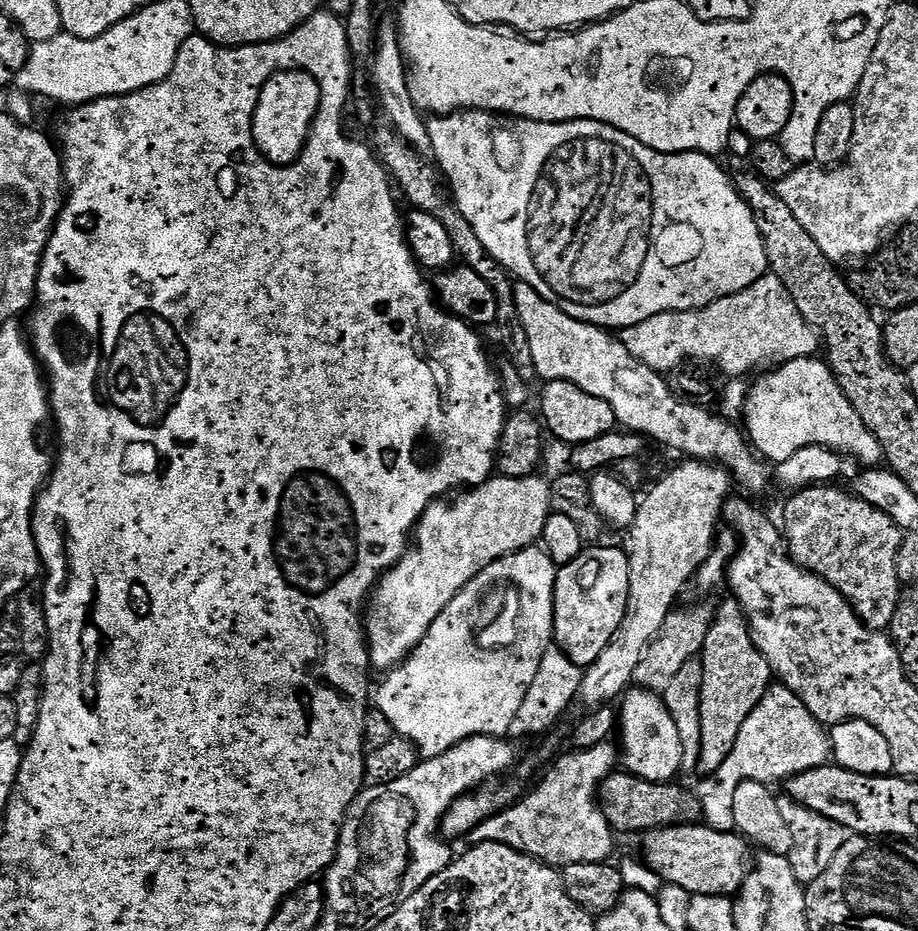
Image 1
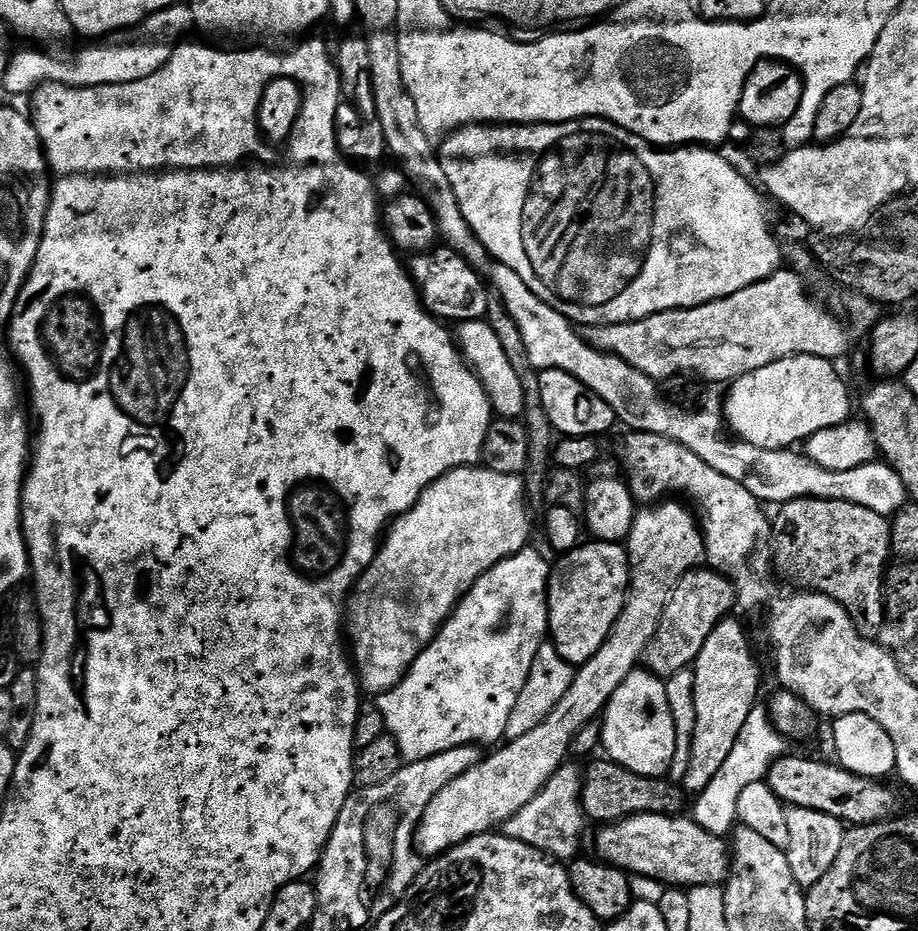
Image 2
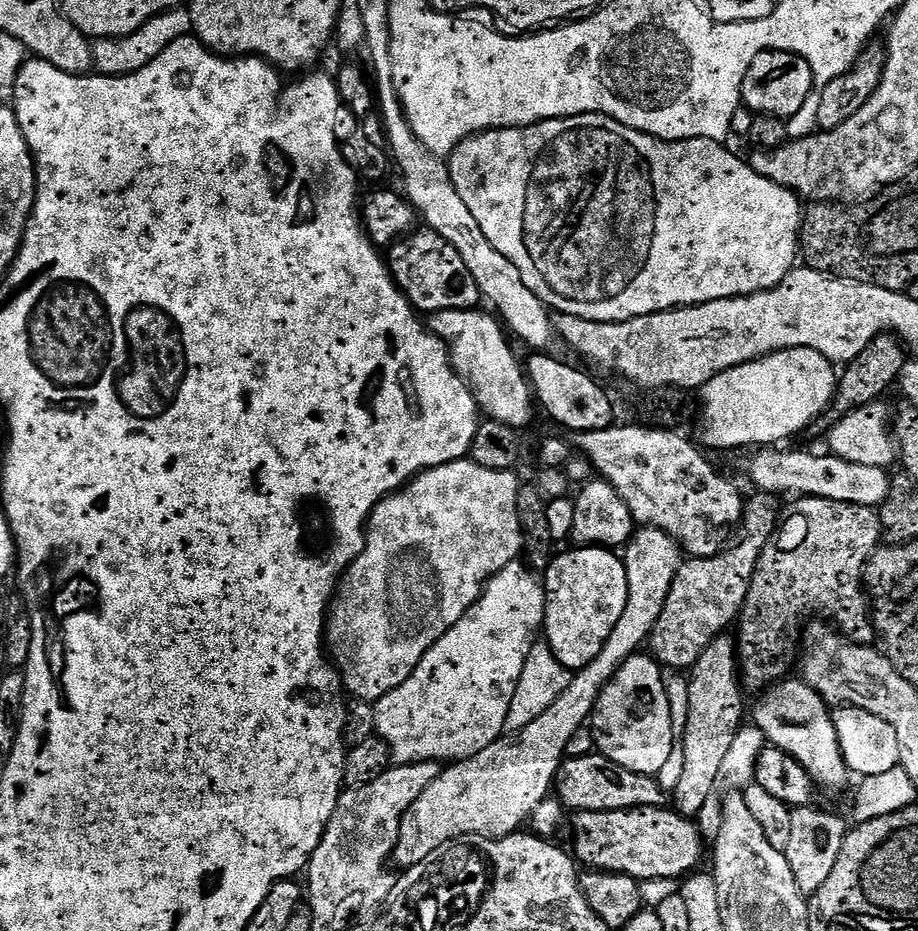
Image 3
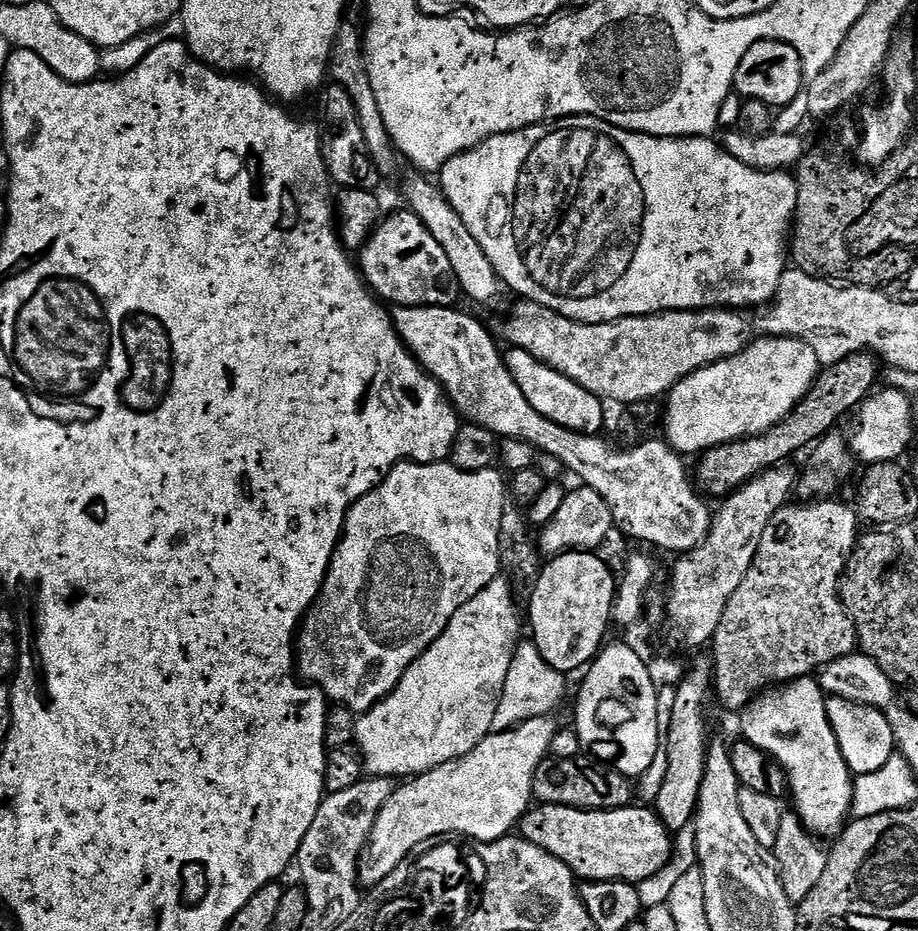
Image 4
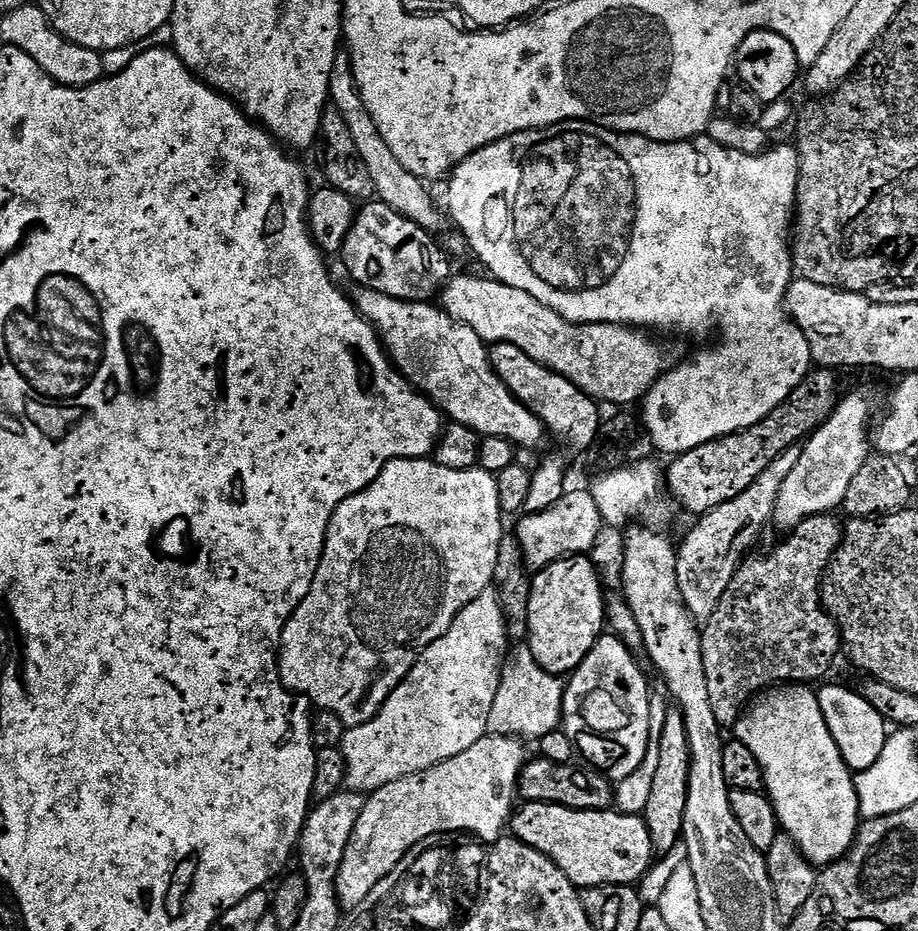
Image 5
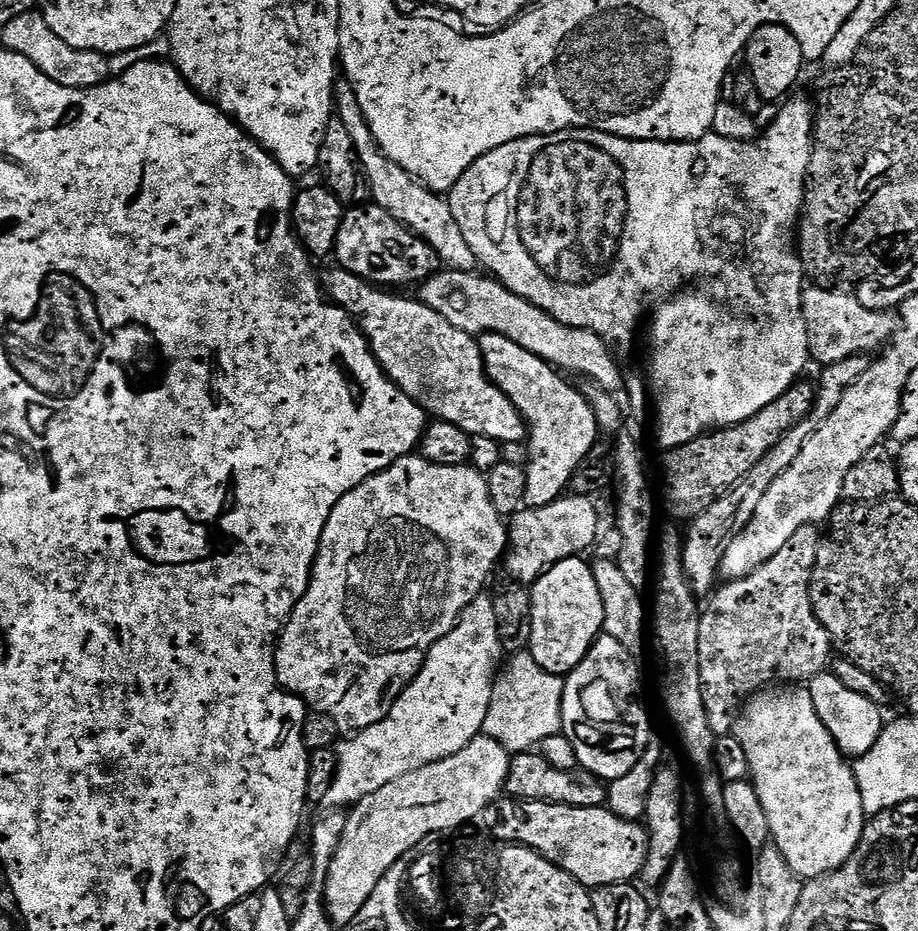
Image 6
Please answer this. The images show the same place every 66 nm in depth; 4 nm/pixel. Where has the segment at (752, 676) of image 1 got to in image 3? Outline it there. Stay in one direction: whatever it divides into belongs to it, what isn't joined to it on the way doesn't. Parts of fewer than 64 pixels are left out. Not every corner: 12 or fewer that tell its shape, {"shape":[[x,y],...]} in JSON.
{"shape":[[736,645],[690,669],[674,805],[698,814],[746,720]]}

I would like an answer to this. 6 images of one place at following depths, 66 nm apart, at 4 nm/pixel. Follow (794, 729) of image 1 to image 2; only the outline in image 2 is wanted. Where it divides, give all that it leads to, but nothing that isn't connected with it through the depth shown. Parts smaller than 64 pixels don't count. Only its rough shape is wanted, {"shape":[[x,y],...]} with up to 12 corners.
{"shape":[[756,707],[691,816],[727,837],[742,790],[785,755],[786,737]]}

